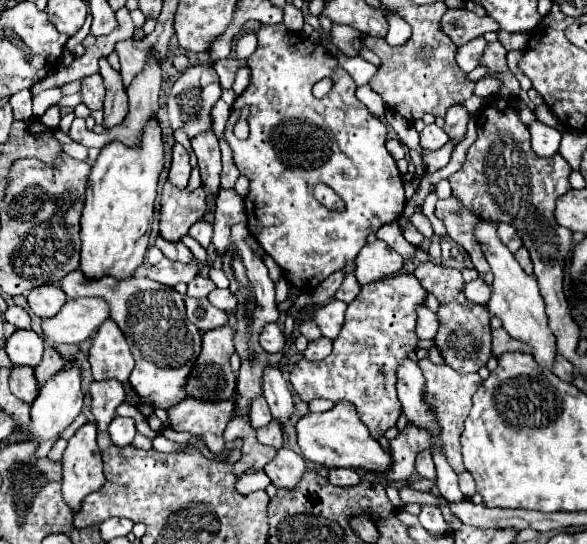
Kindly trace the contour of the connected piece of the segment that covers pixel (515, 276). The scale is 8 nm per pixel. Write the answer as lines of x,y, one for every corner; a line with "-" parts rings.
480,221
474,229
474,235
478,243
482,245
482,253
492,269
494,281
492,281
492,297
488,301
488,311
496,317
502,319
504,329
510,333
510,337
524,341
532,347
534,359
538,365
546,365
548,369
554,365
554,355
556,355
556,339
552,337
552,331
548,327
548,319
544,313
544,301
540,297
536,279
532,275
526,275
524,269
518,265
514,259
514,253
506,249
506,245
500,241
498,233
498,223
496,221

